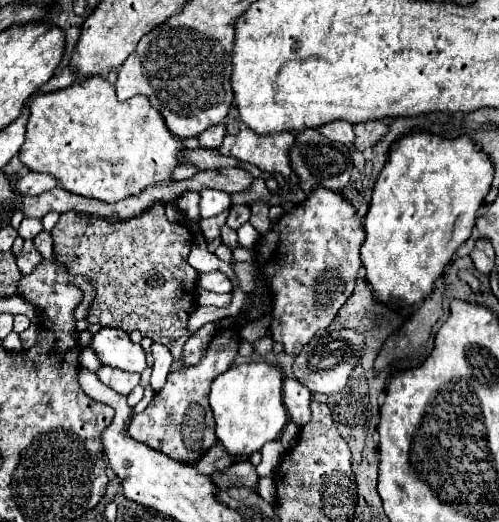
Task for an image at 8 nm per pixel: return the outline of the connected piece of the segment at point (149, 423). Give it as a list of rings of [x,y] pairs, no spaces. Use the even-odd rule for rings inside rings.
[[[218,329],[208,343],[202,359],[194,367],[182,367],[176,371],[170,371],[166,385],[162,391],[158,391],[152,399],[152,407],[148,405],[142,413],[136,413],[130,421],[128,433],[136,441],[146,443],[148,447],[166,453],[168,457],[182,461],[182,463],[194,463],[206,449],[210,449],[216,443],[214,435],[214,419],[212,409],[208,405],[208,391],[214,377],[228,371],[234,363],[240,347],[240,335],[236,329]]]

